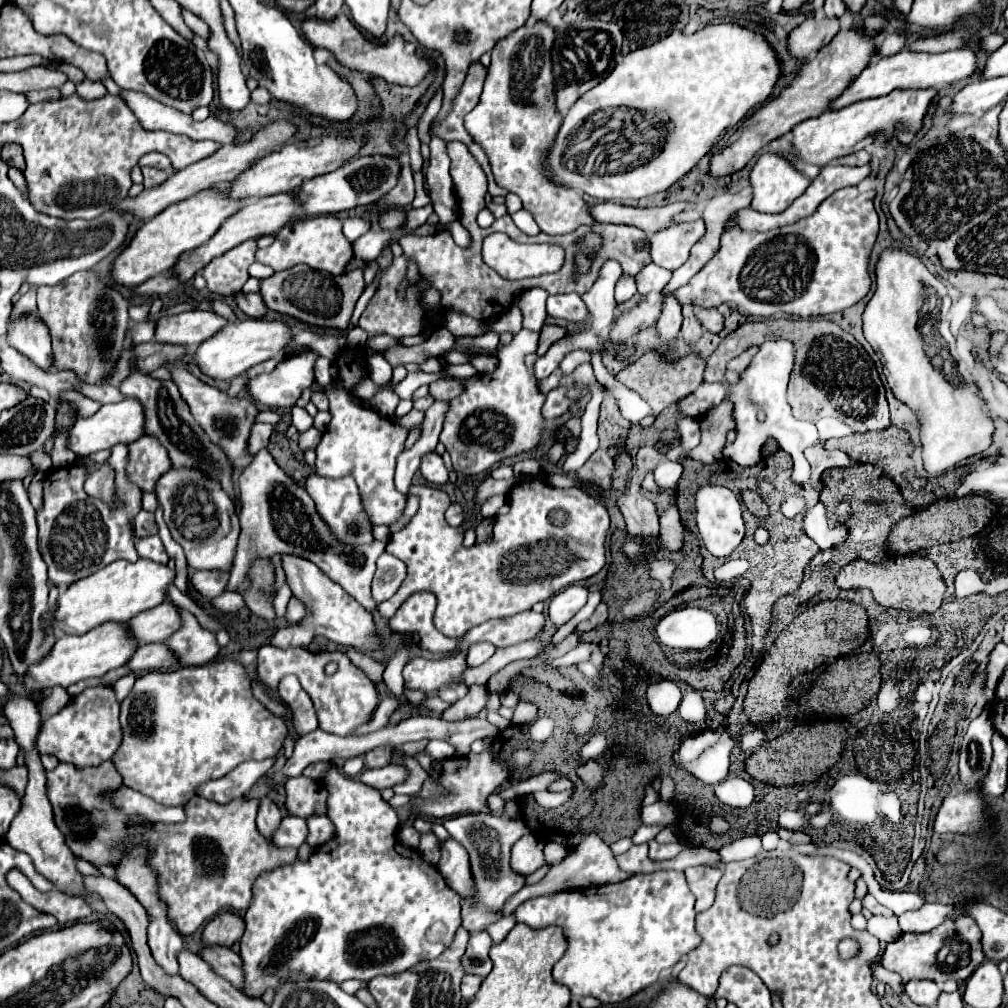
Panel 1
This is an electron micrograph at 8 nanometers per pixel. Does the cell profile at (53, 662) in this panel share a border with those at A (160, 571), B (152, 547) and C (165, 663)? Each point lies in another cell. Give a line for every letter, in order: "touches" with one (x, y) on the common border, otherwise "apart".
A: touches (94, 627)
B: apart
C: touches (132, 655)

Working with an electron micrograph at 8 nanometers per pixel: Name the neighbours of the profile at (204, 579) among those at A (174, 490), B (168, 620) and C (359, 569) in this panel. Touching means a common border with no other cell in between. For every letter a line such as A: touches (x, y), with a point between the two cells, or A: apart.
A: touches (213, 569)
B: apart
C: touches (227, 581)

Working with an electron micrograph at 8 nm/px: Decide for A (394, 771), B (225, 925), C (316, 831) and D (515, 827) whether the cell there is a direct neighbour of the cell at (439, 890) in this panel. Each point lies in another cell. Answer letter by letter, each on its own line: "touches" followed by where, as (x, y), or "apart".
A: touches (367, 784)
B: touches (244, 926)
C: touches (333, 834)
D: touches (460, 911)

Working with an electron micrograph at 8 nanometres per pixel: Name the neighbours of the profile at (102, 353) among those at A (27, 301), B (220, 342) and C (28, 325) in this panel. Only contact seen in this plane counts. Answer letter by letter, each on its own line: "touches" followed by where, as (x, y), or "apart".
A: touches (36, 303)
B: apart
C: touches (50, 336)

